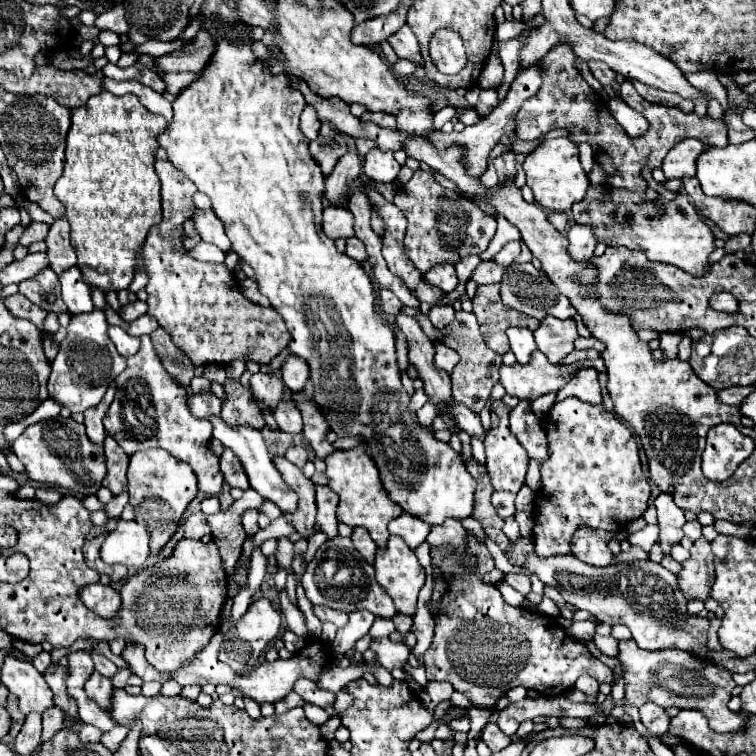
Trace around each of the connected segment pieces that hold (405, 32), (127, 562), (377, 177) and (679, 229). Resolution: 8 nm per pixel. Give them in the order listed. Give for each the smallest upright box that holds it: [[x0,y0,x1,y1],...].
[[387,24,423,66],[101,520,149,568],[363,148,399,182],[571,184,715,276]]

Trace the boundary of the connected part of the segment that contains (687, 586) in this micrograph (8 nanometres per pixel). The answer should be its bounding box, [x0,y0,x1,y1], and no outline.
[677,538,715,600]

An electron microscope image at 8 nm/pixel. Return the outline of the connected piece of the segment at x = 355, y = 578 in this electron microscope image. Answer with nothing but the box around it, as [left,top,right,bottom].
[301,538,397,618]

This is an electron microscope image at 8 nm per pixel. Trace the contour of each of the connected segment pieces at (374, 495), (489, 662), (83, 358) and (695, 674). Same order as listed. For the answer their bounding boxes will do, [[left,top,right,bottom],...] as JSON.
[[327,444,403,548],[425,534,613,710],[49,310,127,412],[619,640,745,732]]

